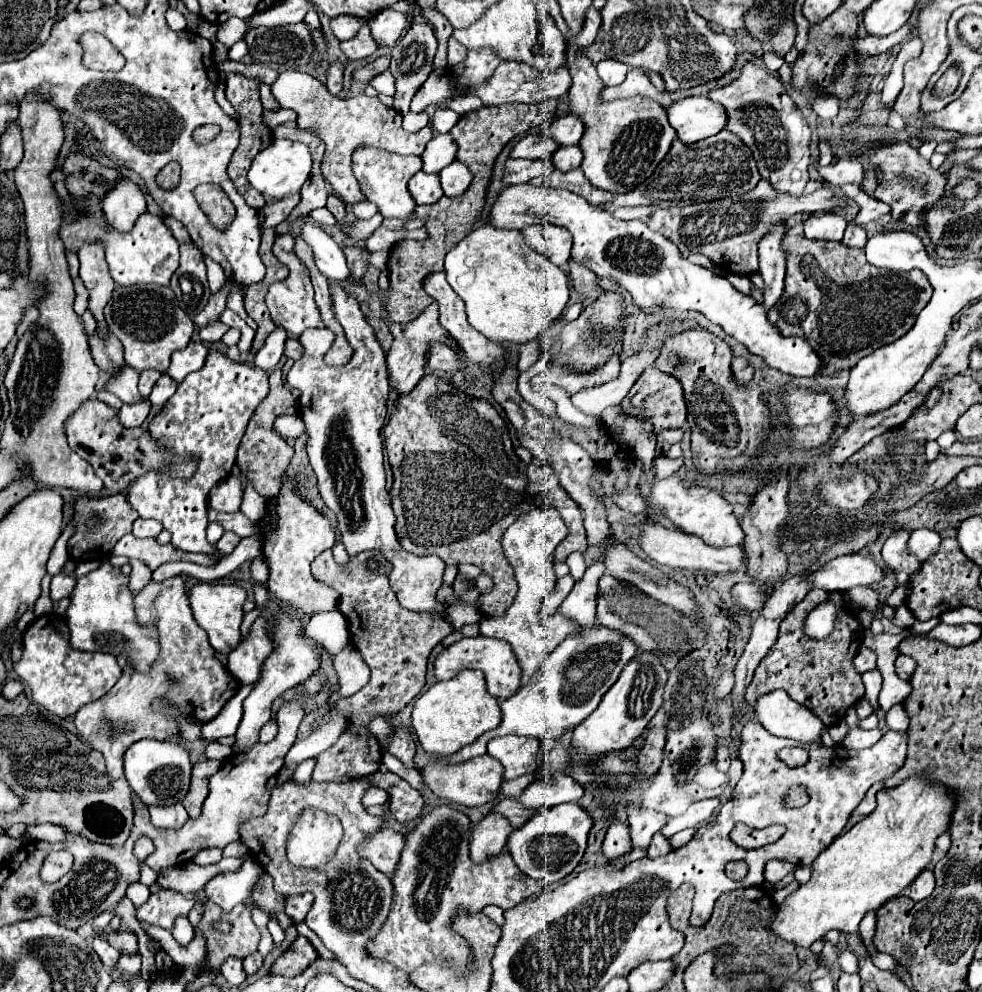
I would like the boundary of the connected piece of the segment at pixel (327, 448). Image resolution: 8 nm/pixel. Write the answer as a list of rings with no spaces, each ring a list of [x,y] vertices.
[[[337,282],[331,286],[335,318],[341,322],[349,344],[355,354],[347,366],[327,366],[323,359],[331,348],[333,334],[329,328],[309,330],[299,338],[304,353],[295,360],[287,374],[287,382],[301,390],[301,418],[307,428],[307,454],[313,472],[319,482],[325,504],[335,512],[341,532],[341,542],[349,556],[365,550],[381,552],[393,566],[389,572],[391,588],[403,608],[415,612],[429,612],[447,616],[447,606],[435,600],[435,594],[443,582],[445,562],[439,556],[413,556],[407,554],[395,532],[395,514],[391,510],[391,498],[385,490],[385,468],[383,468],[383,444],[381,428],[387,416],[387,364],[385,352],[377,346],[377,338],[369,338],[373,328],[367,324],[359,302],[351,298]]]

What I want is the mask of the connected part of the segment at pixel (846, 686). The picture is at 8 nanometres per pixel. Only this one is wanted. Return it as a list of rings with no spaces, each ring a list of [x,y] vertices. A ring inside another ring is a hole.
[[[813,588],[807,594],[807,598],[803,602],[799,602],[791,610],[791,614],[787,614],[787,618],[781,622],[777,644],[759,662],[755,676],[753,676],[751,684],[747,686],[745,700],[749,704],[755,702],[755,698],[759,694],[767,694],[771,690],[783,688],[795,702],[801,702],[817,718],[821,718],[821,722],[837,724],[845,718],[847,708],[863,696],[863,692],[865,692],[863,682],[861,682],[859,674],[855,674],[855,668],[851,666],[853,656],[857,654],[861,640],[863,640],[863,636],[861,636],[863,626],[859,624],[859,620],[849,610],[841,610],[835,620],[835,630],[827,638],[813,640],[813,638],[805,636],[805,632],[803,632],[807,614],[813,608],[827,602],[827,598],[829,598],[827,590]]]

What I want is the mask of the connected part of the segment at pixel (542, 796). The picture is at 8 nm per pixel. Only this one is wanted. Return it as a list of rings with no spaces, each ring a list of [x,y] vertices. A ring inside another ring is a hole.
[[[555,774],[549,780],[535,780],[521,792],[521,804],[531,810],[545,810],[563,802],[577,802],[583,796],[583,786],[571,776]]]

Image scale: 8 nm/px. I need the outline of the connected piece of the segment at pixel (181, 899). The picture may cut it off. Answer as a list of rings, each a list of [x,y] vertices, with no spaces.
[[[163,890],[163,892],[151,894],[149,902],[137,908],[137,916],[149,924],[171,930],[173,920],[181,914],[187,916],[189,910],[191,910],[191,896],[179,894],[173,890]]]

